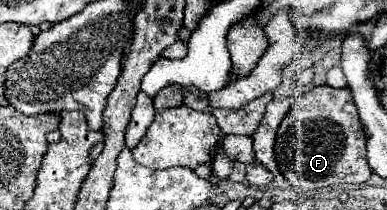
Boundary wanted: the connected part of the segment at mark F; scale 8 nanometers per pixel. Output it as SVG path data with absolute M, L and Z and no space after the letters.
M315 86L301 96L277 130L275 160L285 180L303 190L333 184L363 184L371 178L367 164L367 134L349 88Z

